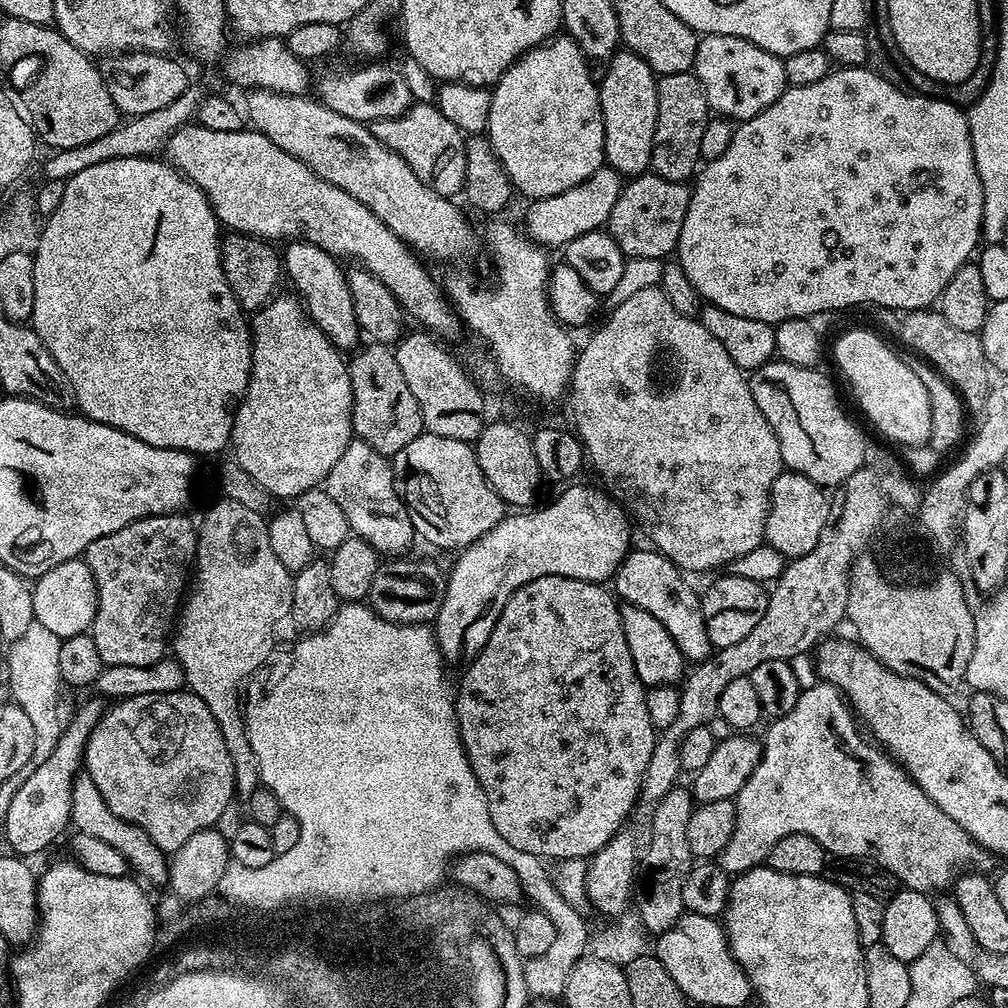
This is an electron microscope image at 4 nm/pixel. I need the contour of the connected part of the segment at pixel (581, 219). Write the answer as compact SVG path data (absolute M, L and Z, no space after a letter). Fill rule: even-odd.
M607 166L598 169L586 182L566 190L562 194L554 194L545 200L533 200L527 206L528 213L524 216L523 231L529 240L540 245L545 250L563 249L564 245L574 242L582 234L599 232L610 218L610 210L618 202L620 191L625 181L620 173Z

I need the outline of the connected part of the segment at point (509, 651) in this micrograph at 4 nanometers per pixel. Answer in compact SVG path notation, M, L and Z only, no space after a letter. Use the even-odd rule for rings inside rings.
M543 576L514 590L498 622L494 622L494 630L490 630L486 646L482 646L479 654L467 665L468 673L458 680L456 688L456 721L460 727L460 741L486 794L486 806L490 810L490 822L494 822L494 830L498 830L498 834L502 834L502 838L506 838L506 842L510 842L514 850L522 850L526 854L534 854L549 861L591 858L601 852L612 837L625 827L624 819L640 800L640 787L644 781L646 766L650 766L650 754L654 754L658 739L657 729L650 722L650 714L646 714L646 685L638 678L634 670L634 658L630 658L630 646L626 646L626 634L622 630L620 617L621 605L617 597L604 588L607 587L603 583L591 580Z

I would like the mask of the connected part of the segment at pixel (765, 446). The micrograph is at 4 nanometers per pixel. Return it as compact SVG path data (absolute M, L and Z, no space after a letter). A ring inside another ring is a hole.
M659 286L640 288L632 292L612 313L608 321L585 342L579 349L576 365L572 367L572 382L568 404L572 407L574 431L584 445L586 460L596 467L600 475L599 483L603 485L609 496L628 513L635 527L648 535L648 540L655 551L668 557L677 568L685 573L712 572L715 568L723 569L734 558L742 558L742 554L750 554L758 545L765 543L764 527L768 517L768 499L772 493L774 482L780 473L785 471L782 450L778 446L778 438L766 422L762 410L758 410L758 402L754 402L754 394L748 385L745 369L734 366L730 354L726 354L722 342L700 325L699 319L678 314L674 306L670 306L670 298Z

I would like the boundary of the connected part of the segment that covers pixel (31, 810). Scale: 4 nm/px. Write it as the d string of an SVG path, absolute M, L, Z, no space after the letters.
M97 699L86 701L73 714L72 721L69 724L67 721L61 727L60 737L55 744L47 749L48 757L40 765L37 763L15 785L16 793L9 798L8 809L4 812L4 836L12 847L9 849L15 855L21 858L33 858L32 856L38 855L39 852L46 851L63 834L64 827L66 829L69 827L72 783L77 772L81 771L86 742L106 711L106 704L103 704L105 701Z

